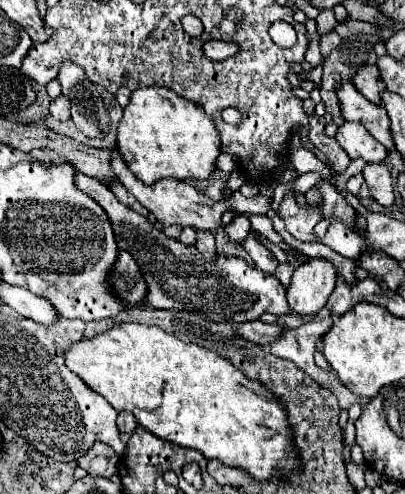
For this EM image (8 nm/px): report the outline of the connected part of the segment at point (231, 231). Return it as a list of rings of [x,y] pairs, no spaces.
[[[238,214],[238,216],[234,216],[234,220],[228,226],[224,226],[224,232],[230,242],[244,240],[250,232],[250,220],[246,218],[246,214]]]

